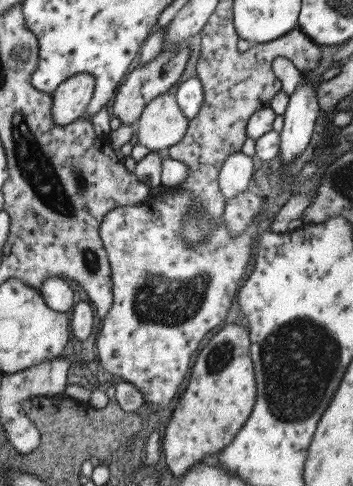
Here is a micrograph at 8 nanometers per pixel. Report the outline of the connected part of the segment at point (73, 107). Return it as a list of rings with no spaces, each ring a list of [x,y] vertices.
[[[80,73],[64,81],[52,95],[53,121],[60,126],[70,126],[87,111],[96,90],[94,75]]]

